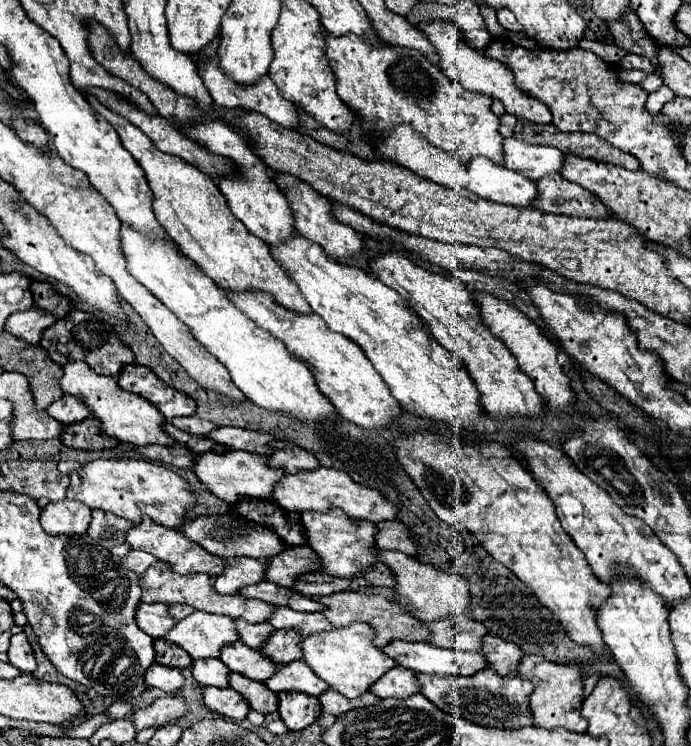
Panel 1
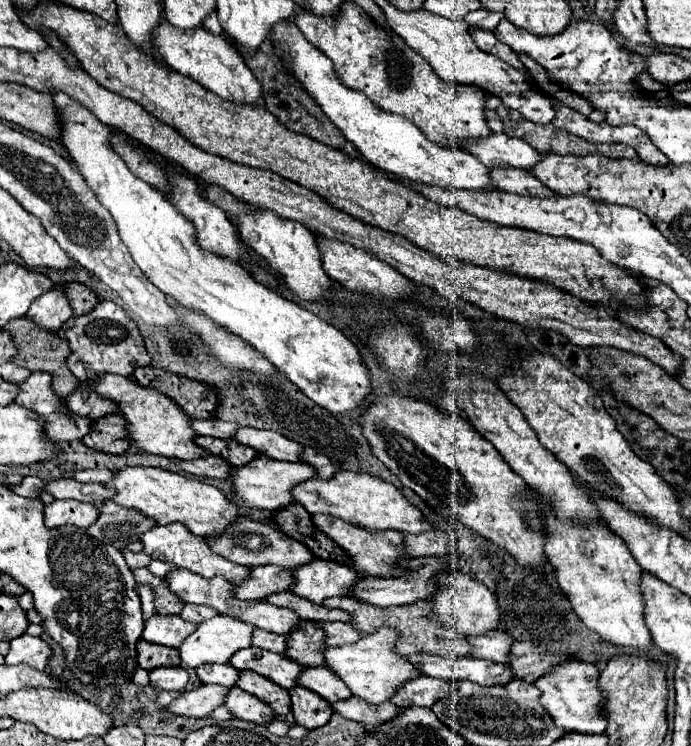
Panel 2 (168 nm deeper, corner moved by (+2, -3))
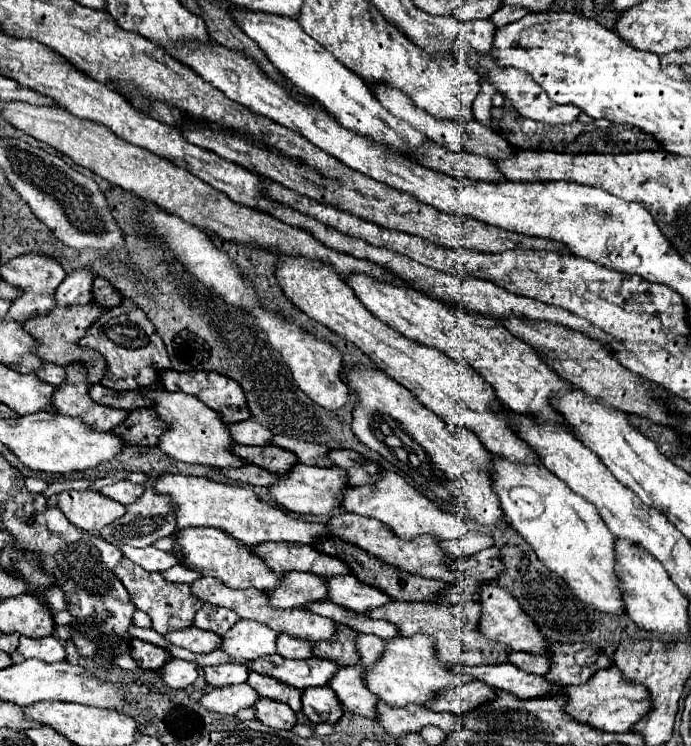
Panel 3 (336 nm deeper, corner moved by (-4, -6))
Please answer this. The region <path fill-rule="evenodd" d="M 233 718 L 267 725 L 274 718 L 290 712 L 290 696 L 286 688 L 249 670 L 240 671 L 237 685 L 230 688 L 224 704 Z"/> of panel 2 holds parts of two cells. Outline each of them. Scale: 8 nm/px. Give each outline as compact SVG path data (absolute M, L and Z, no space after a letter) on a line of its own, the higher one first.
M243 670L240 671L236 686L270 706L276 718L289 714L290 696L288 689L281 688L268 678L256 674L256 672Z
M236 685L227 692L222 706L229 710L233 718L248 720L257 725L267 725L276 718L270 706Z

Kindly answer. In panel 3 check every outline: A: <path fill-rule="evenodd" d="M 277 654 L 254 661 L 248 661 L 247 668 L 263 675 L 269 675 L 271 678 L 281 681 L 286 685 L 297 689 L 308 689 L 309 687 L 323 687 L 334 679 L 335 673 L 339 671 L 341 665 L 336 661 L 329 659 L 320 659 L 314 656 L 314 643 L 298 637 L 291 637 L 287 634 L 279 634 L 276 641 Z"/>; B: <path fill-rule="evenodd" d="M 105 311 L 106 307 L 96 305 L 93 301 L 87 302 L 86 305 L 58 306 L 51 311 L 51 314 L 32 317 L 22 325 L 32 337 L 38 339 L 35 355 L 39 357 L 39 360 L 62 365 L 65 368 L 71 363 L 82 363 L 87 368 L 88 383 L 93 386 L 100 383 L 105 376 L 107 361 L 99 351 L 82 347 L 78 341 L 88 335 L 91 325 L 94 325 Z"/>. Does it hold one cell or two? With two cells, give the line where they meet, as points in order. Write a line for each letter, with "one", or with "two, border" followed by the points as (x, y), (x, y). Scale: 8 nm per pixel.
A: two, border (277, 654), (292, 659), (304, 659), (313, 656)
B: one

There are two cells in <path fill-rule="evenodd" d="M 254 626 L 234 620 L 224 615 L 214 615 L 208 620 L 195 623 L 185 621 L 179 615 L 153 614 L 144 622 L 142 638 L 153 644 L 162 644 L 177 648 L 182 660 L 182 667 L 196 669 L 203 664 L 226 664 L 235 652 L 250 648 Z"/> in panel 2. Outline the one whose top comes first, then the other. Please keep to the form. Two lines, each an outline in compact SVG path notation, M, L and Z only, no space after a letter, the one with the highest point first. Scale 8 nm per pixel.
M153 614L144 622L142 638L153 644L179 649L189 633L196 629L195 623L185 621L179 615Z
M214 615L208 620L203 620L196 624L194 632L189 633L189 636L179 646L178 652L182 660L182 667L190 670L203 664L226 664L235 652L243 648L250 648L252 632L254 632L254 626L251 624L224 615Z

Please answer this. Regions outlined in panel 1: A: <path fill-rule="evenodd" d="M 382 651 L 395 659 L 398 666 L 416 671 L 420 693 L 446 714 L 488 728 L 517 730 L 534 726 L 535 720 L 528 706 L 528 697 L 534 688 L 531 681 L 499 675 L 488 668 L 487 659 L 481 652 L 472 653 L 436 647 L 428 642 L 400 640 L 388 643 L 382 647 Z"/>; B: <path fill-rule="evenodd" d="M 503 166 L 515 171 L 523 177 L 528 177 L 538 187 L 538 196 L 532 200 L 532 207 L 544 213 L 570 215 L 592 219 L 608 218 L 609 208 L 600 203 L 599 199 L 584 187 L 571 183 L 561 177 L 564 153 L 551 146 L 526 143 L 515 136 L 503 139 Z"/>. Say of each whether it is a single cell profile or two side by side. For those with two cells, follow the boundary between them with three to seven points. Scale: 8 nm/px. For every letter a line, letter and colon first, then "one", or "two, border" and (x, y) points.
A: two, border (488, 668), (468, 676), (423, 672), (418, 674)
B: two, border (559, 173), (554, 172), (544, 175), (540, 179), (533, 181)

